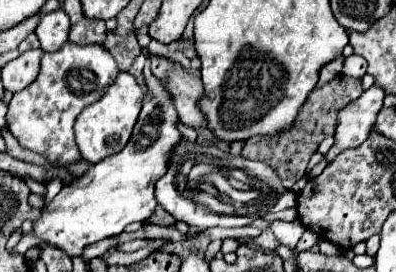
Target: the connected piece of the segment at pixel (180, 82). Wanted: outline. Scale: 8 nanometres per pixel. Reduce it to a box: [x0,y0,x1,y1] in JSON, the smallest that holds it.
[152,56,206,130]

